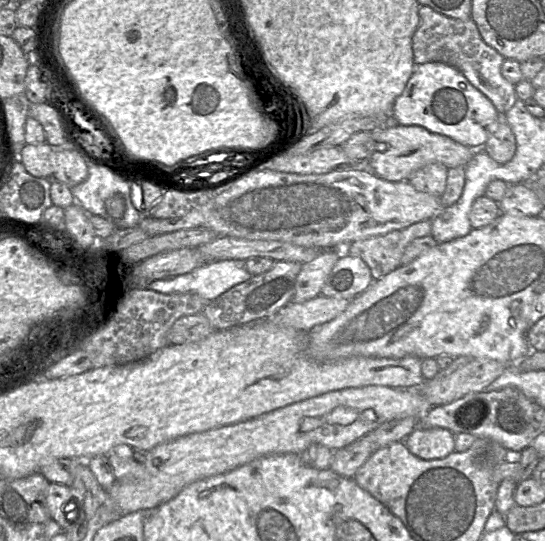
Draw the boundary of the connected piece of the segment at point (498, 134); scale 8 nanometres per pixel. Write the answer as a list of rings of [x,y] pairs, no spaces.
[[[504,114],[498,115],[483,149],[493,160],[501,164],[510,161],[514,156],[515,137]]]

